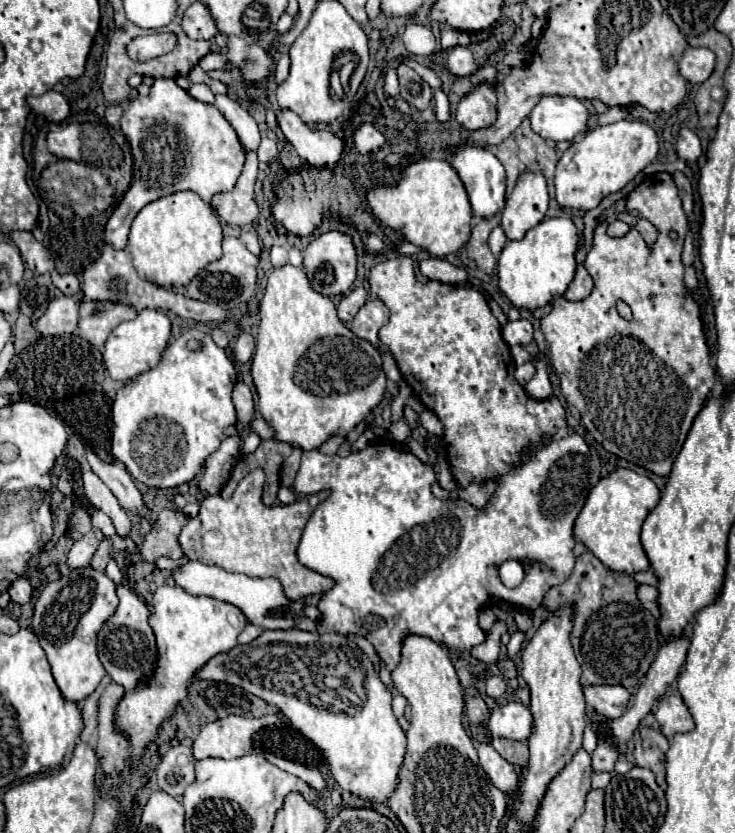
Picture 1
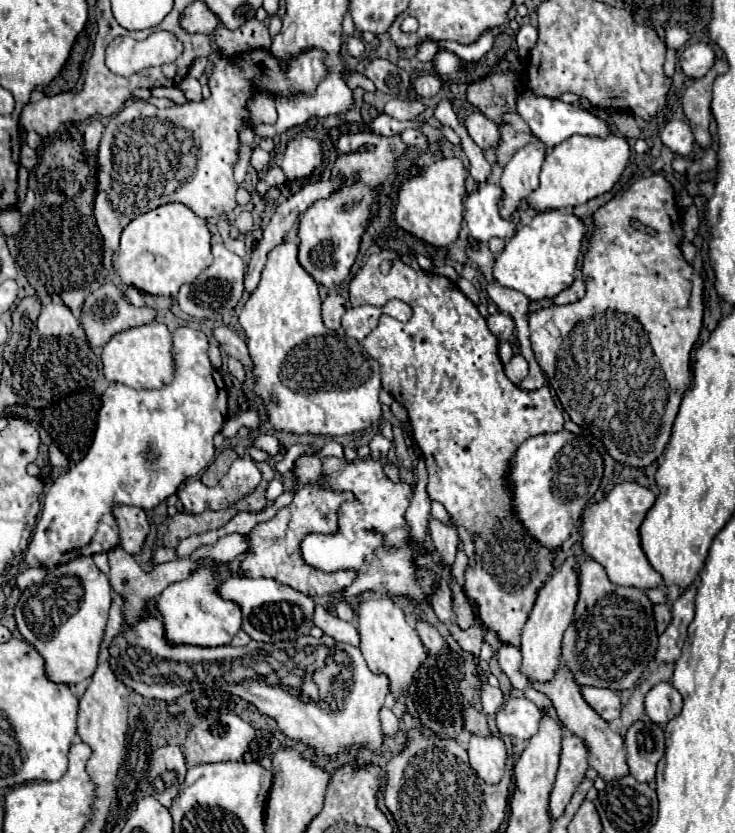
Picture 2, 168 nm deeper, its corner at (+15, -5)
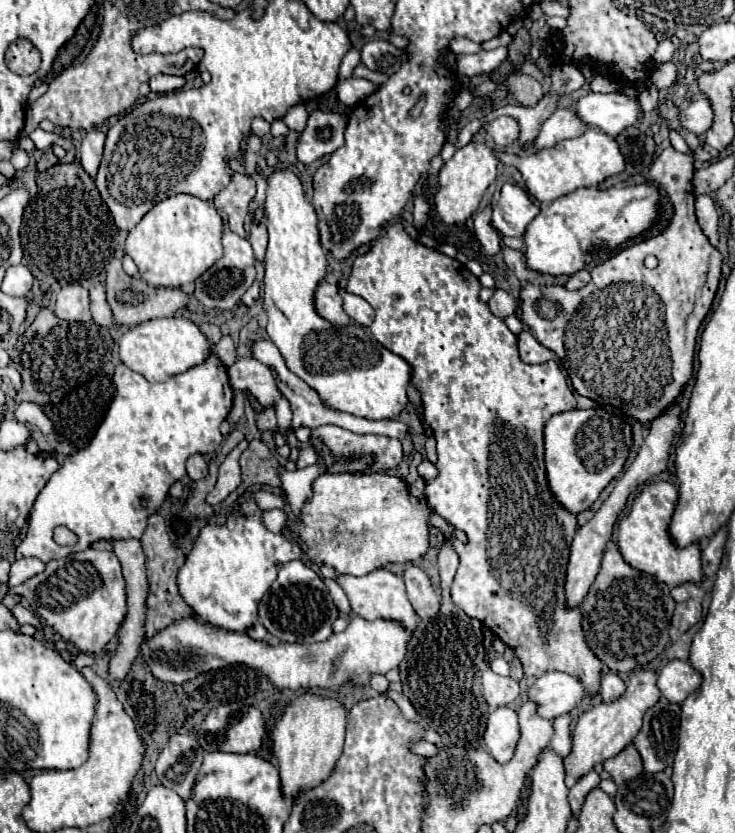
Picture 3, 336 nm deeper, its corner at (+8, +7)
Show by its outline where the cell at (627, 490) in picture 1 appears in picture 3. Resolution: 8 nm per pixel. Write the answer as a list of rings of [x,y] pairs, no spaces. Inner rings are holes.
[[[651,482],[643,486],[643,492],[635,498],[633,508],[627,518],[619,522],[619,550],[623,558],[637,570],[647,572],[655,576],[657,580],[673,586],[687,584],[687,582],[703,582],[703,570],[701,570],[701,546],[699,542],[693,542],[685,548],[679,548],[671,534],[671,514],[675,512],[675,502],[679,498],[679,492],[669,482]]]

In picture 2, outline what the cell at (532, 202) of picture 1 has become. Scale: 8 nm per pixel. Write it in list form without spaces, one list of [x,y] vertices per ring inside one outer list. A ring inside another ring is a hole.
[[[528,144],[514,154],[514,158],[506,164],[502,172],[502,198],[500,198],[500,216],[504,220],[514,220],[514,212],[518,212],[528,200],[528,194],[538,186],[540,166],[544,162],[544,146]]]

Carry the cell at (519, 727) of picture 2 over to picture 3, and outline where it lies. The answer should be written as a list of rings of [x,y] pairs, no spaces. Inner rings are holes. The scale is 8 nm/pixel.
[[[547,672],[535,680],[527,696],[539,706],[539,716],[557,718],[571,712],[587,692],[579,678],[563,672]]]

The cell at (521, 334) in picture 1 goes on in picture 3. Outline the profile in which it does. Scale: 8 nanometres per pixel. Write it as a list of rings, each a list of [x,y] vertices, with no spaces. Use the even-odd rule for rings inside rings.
[[[499,288],[493,290],[493,296],[487,304],[489,304],[489,310],[499,318],[505,318],[505,316],[517,312],[517,300],[511,294],[507,294],[505,290],[499,290]]]

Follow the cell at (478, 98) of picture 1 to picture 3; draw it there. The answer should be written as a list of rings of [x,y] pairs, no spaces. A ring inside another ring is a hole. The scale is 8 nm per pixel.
[[[499,116],[487,124],[487,134],[493,138],[495,146],[505,148],[519,138],[519,122],[515,122],[511,116]]]

